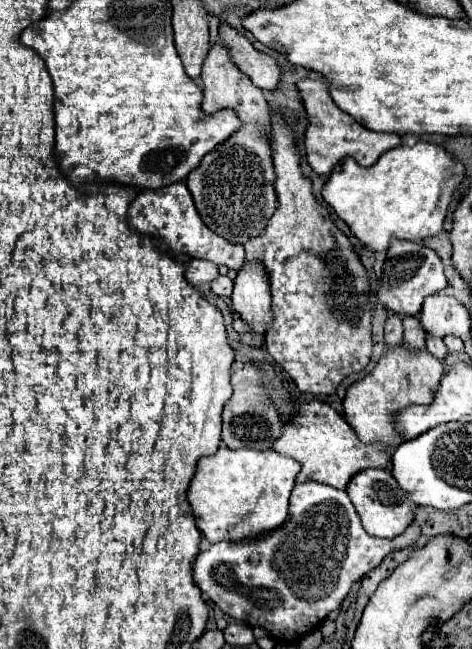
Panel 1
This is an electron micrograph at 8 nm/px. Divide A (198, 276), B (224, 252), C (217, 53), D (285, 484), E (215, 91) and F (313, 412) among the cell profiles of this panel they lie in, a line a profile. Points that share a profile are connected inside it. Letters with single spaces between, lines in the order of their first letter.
A
B
C E
D
F

